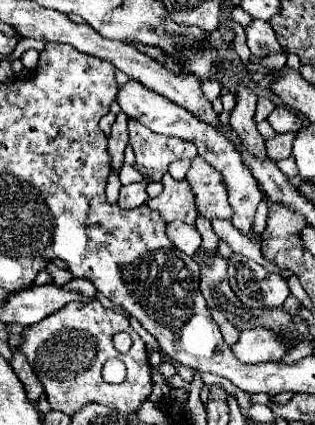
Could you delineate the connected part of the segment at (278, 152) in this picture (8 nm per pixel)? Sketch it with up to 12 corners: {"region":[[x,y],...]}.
{"region":[[277,134],[265,140],[267,156],[275,162],[291,156],[295,134]]}

